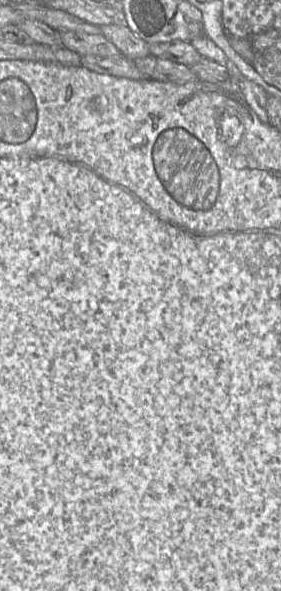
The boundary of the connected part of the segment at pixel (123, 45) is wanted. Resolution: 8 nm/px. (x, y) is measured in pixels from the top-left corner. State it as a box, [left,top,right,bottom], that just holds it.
[100,25,152,59]

